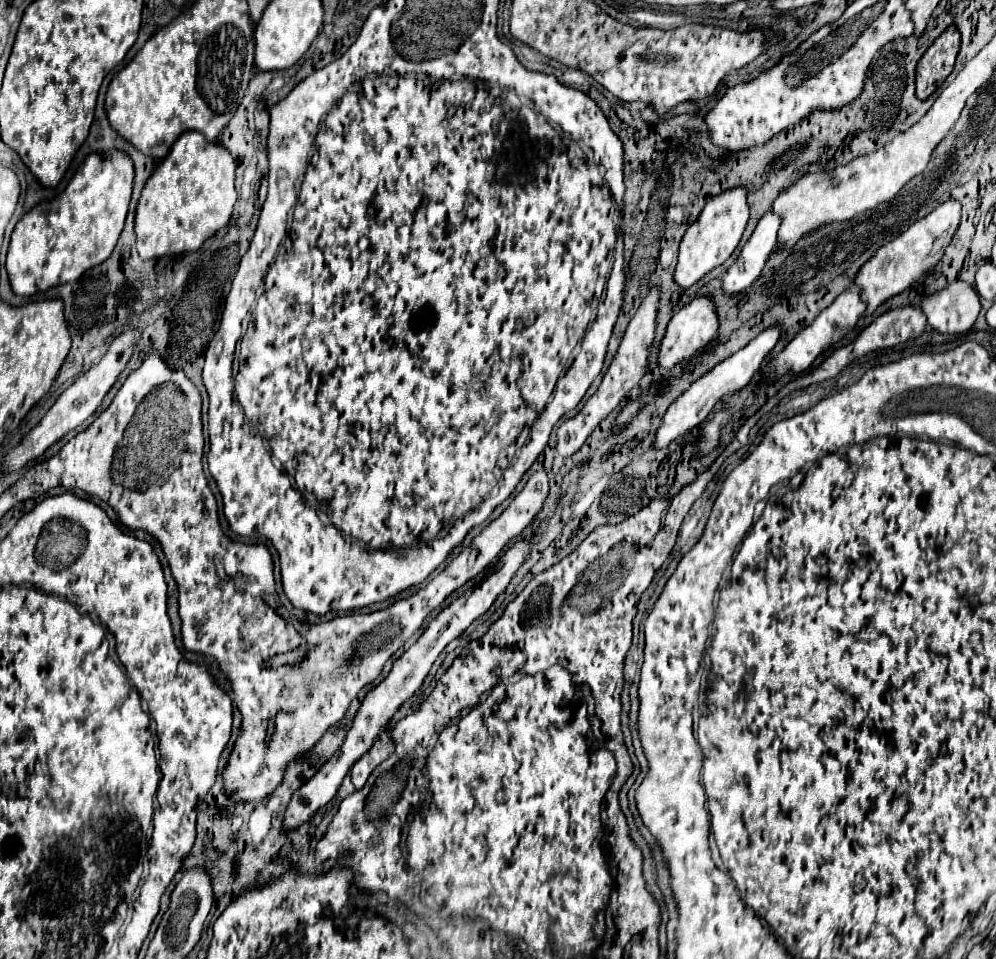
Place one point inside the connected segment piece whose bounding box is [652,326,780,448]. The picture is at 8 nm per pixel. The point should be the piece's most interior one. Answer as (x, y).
(686, 412)

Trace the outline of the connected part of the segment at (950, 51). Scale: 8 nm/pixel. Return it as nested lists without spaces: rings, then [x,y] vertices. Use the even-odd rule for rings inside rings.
[[[946,28],[932,46],[924,52],[916,68],[916,96],[926,100],[934,90],[946,80],[952,72],[956,54],[960,50],[960,32],[958,28]]]

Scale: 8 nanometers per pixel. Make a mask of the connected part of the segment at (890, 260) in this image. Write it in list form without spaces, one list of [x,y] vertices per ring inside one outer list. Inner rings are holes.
[[[948,200],[934,208],[928,216],[914,222],[906,232],[896,236],[894,240],[886,242],[878,248],[878,252],[860,266],[860,270],[854,276],[854,286],[860,292],[862,302],[866,304],[866,312],[860,316],[872,316],[874,310],[888,298],[904,292],[908,286],[912,286],[920,276],[930,272],[942,258],[946,246],[950,244],[956,228],[960,224],[960,202]]]

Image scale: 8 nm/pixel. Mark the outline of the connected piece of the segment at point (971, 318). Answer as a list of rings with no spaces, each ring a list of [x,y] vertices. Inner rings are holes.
[[[960,278],[934,294],[922,294],[922,310],[928,318],[928,324],[944,334],[968,332],[974,326],[980,308],[976,286]]]

